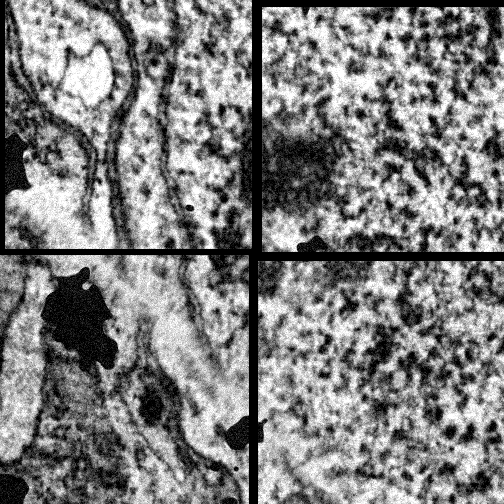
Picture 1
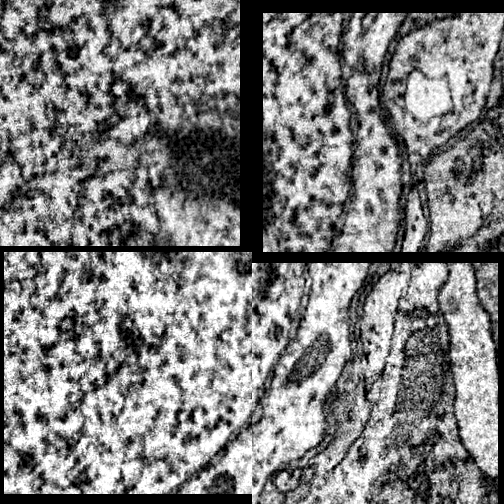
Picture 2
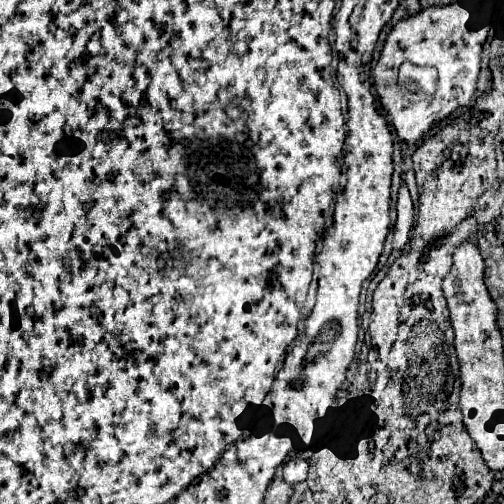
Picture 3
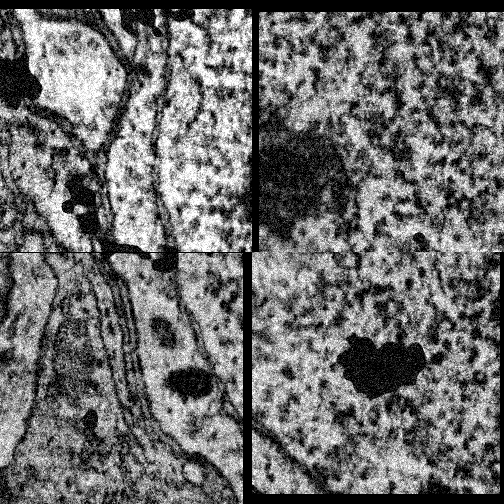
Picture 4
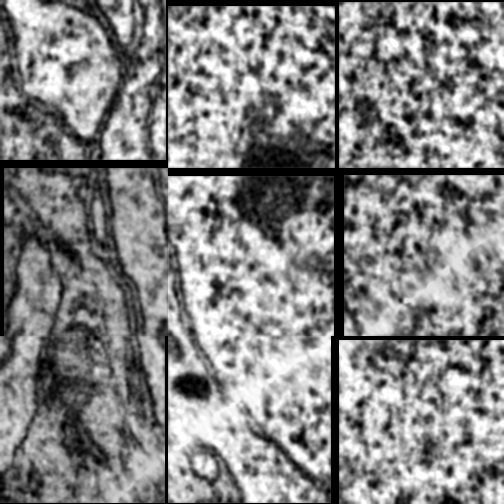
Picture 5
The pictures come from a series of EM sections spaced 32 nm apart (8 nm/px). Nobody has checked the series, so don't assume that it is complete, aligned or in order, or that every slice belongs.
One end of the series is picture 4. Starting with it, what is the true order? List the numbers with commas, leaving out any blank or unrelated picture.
4, 5, 3, 2, 1

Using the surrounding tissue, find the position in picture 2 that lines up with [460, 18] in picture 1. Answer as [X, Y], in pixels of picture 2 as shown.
[35, 9]

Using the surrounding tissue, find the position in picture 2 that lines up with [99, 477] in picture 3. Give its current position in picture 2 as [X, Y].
[103, 466]

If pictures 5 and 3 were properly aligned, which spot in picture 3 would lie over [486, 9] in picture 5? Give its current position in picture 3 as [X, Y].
[15, 4]

